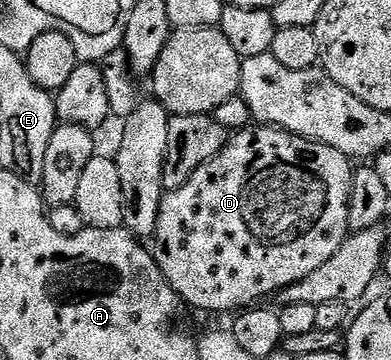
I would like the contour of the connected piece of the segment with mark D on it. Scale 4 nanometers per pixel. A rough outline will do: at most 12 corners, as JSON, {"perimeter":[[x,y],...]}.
{"perimeter":[[253,123],[166,192],[153,258],[233,315],[351,232],[354,162]]}

